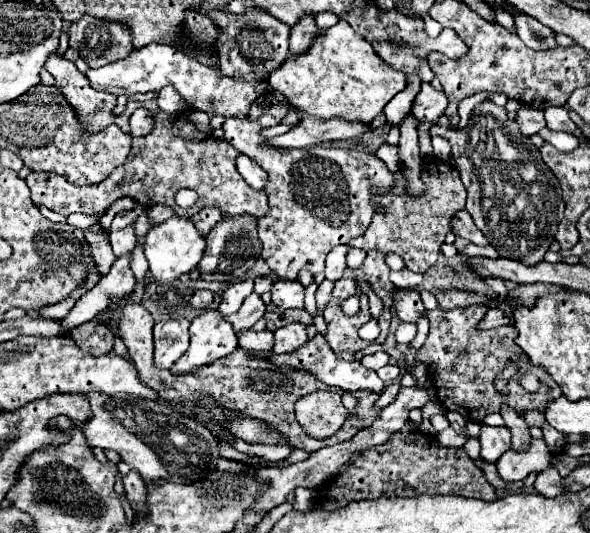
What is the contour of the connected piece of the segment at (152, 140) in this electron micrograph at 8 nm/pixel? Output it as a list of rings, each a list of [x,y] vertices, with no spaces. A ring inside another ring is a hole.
[[[154,105],[154,115],[160,115],[156,129],[148,135],[138,137],[138,147],[132,147],[122,169],[116,169],[108,179],[91,187],[76,187],[66,177],[56,173],[36,173],[32,171],[26,177],[26,183],[32,191],[32,201],[36,205],[46,205],[48,209],[68,217],[70,213],[88,213],[96,215],[108,209],[120,197],[132,197],[138,203],[152,207],[156,203],[168,203],[176,215],[192,217],[192,213],[202,207],[218,207],[228,217],[252,215],[260,219],[268,213],[268,197],[264,191],[252,189],[238,173],[236,159],[240,155],[226,139],[216,139],[208,133],[200,133],[186,115],[166,115],[160,113]],[[188,187],[198,193],[196,205],[190,209],[180,209],[174,203],[178,189]]]

